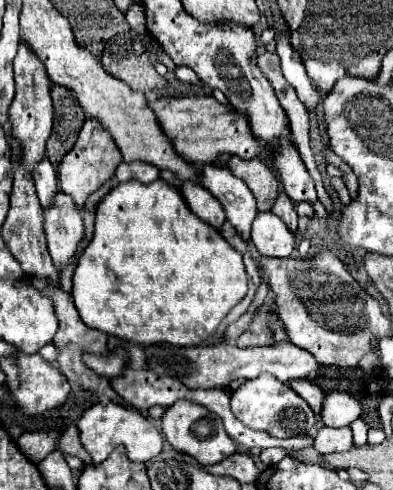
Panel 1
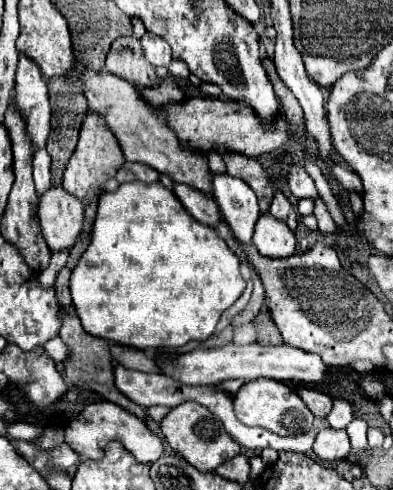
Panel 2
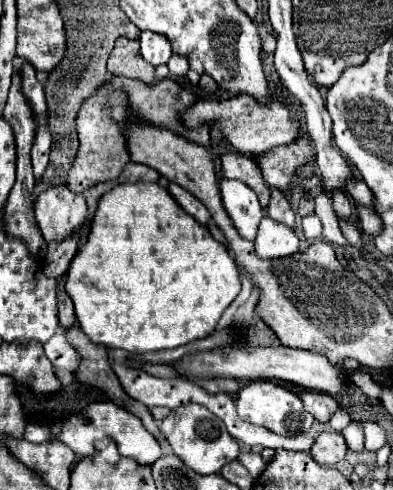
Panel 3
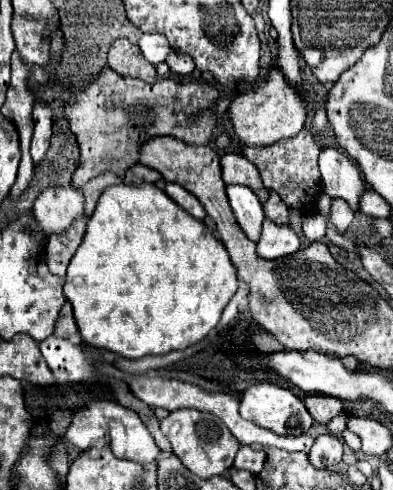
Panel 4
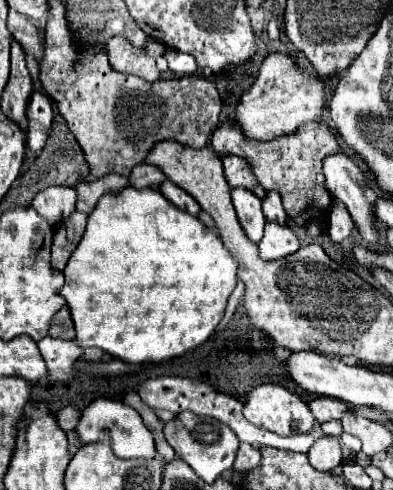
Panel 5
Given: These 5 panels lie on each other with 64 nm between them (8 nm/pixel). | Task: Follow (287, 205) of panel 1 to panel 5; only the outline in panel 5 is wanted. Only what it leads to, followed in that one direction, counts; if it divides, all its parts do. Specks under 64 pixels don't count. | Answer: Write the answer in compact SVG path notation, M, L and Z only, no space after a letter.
M268 192L266 194L266 198L262 200L262 210L264 210L266 220L278 222L278 224L286 224L286 220L288 220L286 210L282 206L282 200L280 200L278 192Z

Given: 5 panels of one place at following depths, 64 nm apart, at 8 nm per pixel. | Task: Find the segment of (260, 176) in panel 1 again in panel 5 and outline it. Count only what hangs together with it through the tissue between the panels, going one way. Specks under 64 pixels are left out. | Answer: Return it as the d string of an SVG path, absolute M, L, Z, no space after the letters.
M224 156L222 158L224 162L224 176L226 176L226 182L234 188L234 186L242 186L242 188L248 188L250 192L254 192L258 198L264 198L266 196L266 190L260 186L260 182L256 180L254 172L252 172L252 166L240 158L240 156Z

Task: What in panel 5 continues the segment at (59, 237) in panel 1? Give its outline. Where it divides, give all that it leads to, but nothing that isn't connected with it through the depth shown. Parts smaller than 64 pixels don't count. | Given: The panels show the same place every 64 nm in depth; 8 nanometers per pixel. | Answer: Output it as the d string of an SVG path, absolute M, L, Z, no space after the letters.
M52 186L36 194L32 200L32 208L48 222L60 224L68 220L76 212L78 194L74 188L68 186Z

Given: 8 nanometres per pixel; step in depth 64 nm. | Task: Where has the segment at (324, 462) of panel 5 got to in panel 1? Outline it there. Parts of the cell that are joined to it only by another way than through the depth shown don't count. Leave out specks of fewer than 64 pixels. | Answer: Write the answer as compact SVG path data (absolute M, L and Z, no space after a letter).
M324 426L314 438L314 448L322 456L332 454L332 452L346 452L352 446L354 446L354 440L352 440L352 428L350 426L344 426L344 428Z

